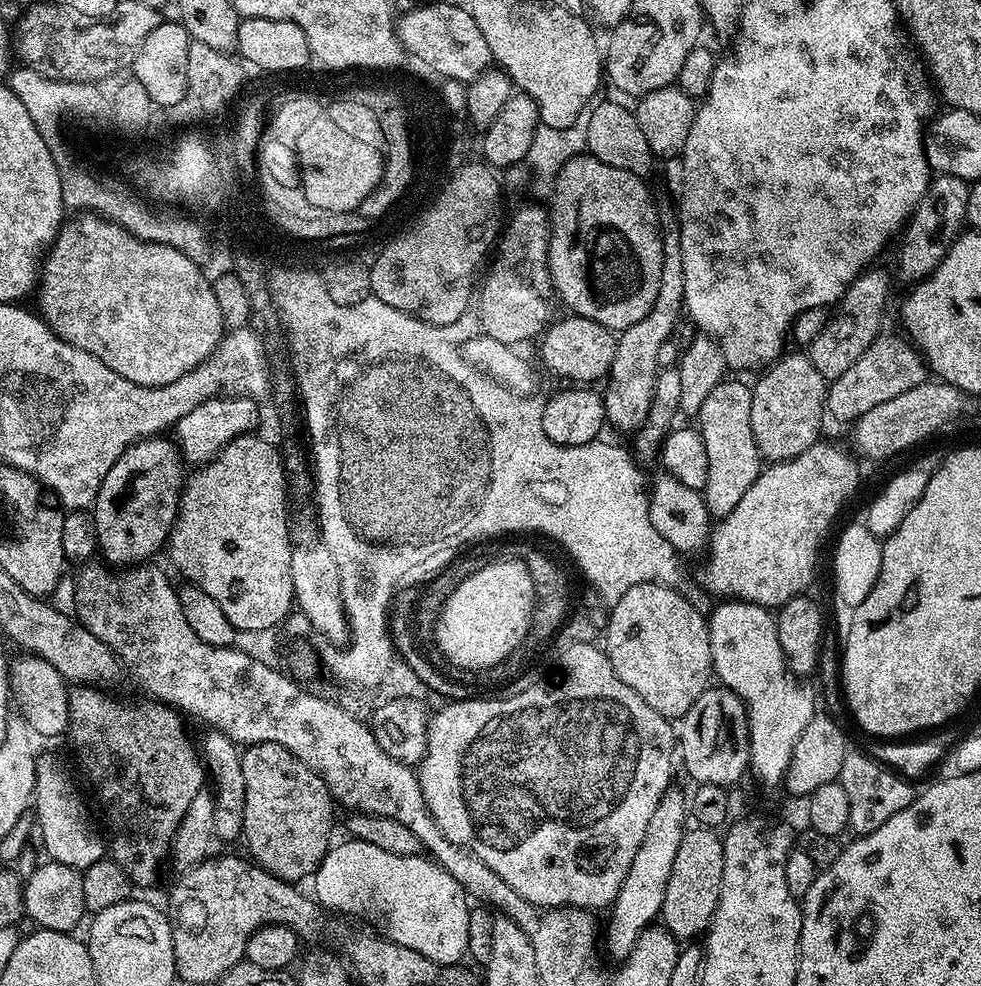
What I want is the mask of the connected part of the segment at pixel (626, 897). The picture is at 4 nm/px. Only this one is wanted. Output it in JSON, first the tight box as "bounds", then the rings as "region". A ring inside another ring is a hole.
{"bounds":[608,786,690,958],"region":[[[673,786],[662,796],[658,810],[654,810],[654,818],[650,818],[650,826],[646,826],[646,838],[642,838],[642,846],[638,846],[638,854],[634,854],[634,862],[630,862],[620,893],[610,905],[612,917],[608,920],[608,952],[612,956],[627,958],[638,938],[657,923],[664,911],[666,882],[670,882],[670,870],[674,870],[674,858],[678,854],[678,846],[682,846],[686,831],[684,823],[690,820],[689,797],[685,793],[683,796],[678,788]]]}

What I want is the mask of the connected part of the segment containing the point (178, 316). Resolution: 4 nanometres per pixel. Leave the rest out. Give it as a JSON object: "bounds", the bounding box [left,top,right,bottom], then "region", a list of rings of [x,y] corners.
{"bounds":[38,211,226,388],"region":[[[85,211],[83,214],[73,215],[72,218],[73,220],[68,218],[61,223],[60,231],[56,233],[56,239],[52,241],[43,257],[42,271],[38,276],[38,293],[40,292],[38,315],[48,324],[50,330],[54,334],[58,334],[58,338],[70,342],[70,346],[78,346],[78,350],[86,350],[86,354],[94,354],[94,358],[106,362],[106,366],[110,366],[110,370],[114,370],[114,374],[122,374],[122,378],[147,388],[166,386],[170,382],[174,382],[174,378],[182,378],[182,374],[194,370],[194,366],[198,366],[203,360],[210,358],[213,350],[220,345],[220,339],[224,336],[226,329],[222,322],[222,310],[218,310],[218,302],[214,299],[212,280],[200,273],[201,265],[197,261],[186,258],[186,254],[182,254],[182,250],[178,250],[174,246],[152,244],[150,241],[140,240],[138,237],[132,236],[120,224],[104,219],[93,211]]]}

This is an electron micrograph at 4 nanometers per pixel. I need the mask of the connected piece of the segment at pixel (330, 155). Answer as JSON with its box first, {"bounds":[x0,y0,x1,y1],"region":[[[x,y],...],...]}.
{"bounds":[300,122,380,211],"region":[[[327,122],[312,124],[300,142],[304,168],[300,171],[300,183],[304,185],[304,200],[313,209],[330,211],[353,211],[380,180],[377,158],[368,148],[349,139],[339,128]]]}

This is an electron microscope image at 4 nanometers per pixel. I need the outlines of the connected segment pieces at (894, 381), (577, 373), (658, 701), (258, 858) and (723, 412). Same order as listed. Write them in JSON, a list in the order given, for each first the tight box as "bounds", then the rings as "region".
[{"bounds":[826,335,930,422],"region":[[[903,335],[900,336],[877,336],[866,354],[862,354],[846,374],[827,385],[826,412],[831,419],[833,416],[836,420],[855,422],[866,410],[874,410],[874,406],[882,406],[882,402],[890,402],[890,398],[898,398],[898,394],[906,394],[906,390],[914,390],[914,386],[929,379],[930,369],[923,356]]]},{"bounds":[538,314,616,386],"region":[[[571,314],[565,315],[565,320],[557,319],[555,322],[549,323],[548,327],[544,329],[542,335],[539,337],[538,345],[540,344],[540,356],[544,359],[544,364],[546,367],[549,368],[550,371],[553,372],[556,376],[561,376],[564,380],[572,380],[568,382],[575,382],[577,385],[580,386],[588,386],[592,383],[591,380],[600,380],[603,381],[605,377],[611,373],[612,370],[612,363],[614,362],[614,350],[616,349],[616,336],[614,335],[611,328],[607,328],[606,326],[602,326],[598,322],[594,322],[590,318],[582,318],[581,316],[574,316]]]},{"bounds":[602,582,714,722],"region":[[[653,582],[630,586],[630,590],[626,590],[626,594],[622,594],[622,598],[618,598],[618,602],[611,605],[608,614],[608,624],[602,631],[602,647],[608,656],[610,666],[614,666],[614,674],[618,674],[618,678],[622,678],[622,682],[626,682],[626,686],[630,686],[630,690],[634,690],[634,694],[638,694],[638,698],[642,698],[642,702],[646,702],[646,706],[658,710],[658,714],[662,714],[666,719],[673,722],[679,721],[690,710],[690,706],[694,706],[694,702],[698,702],[698,698],[710,687],[710,681],[714,676],[712,655],[710,654],[710,634],[708,633],[706,616],[696,610],[680,591],[675,588],[667,588],[665,584]]]},{"bounds":[242,742,334,880],"region":[[[274,742],[249,744],[243,749],[242,778],[246,778],[242,840],[252,851],[251,859],[280,880],[309,879],[333,839],[334,799],[326,782],[306,762]]]},{"bounds":[698,378,762,518],"region":[[[725,378],[720,381],[710,394],[706,394],[706,402],[702,402],[702,410],[698,417],[698,431],[702,442],[706,442],[706,462],[708,463],[708,473],[706,474],[706,486],[702,489],[702,495],[708,515],[712,518],[719,518],[730,514],[738,502],[742,502],[742,494],[754,486],[758,474],[762,471],[762,457],[758,446],[754,442],[754,432],[750,430],[750,402],[752,401],[751,387],[740,380]]]}]

